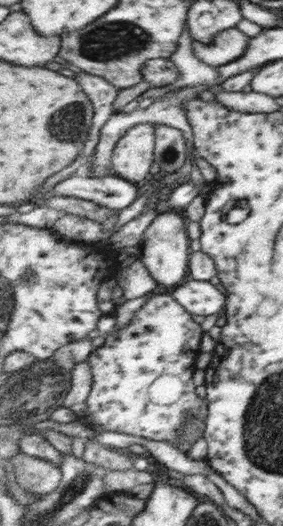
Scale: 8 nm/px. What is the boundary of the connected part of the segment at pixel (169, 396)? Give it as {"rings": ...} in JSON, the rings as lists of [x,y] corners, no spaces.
{"rings":[[[153,295],[131,317],[130,322],[120,331],[107,333],[104,346],[94,349],[89,356],[92,384],[85,400],[85,413],[78,417],[85,424],[102,426],[104,431],[121,432],[142,438],[181,444],[182,433],[193,416],[207,418],[208,401],[196,394],[194,384],[195,362],[200,356],[202,326],[194,322],[188,312],[172,295]]]}

